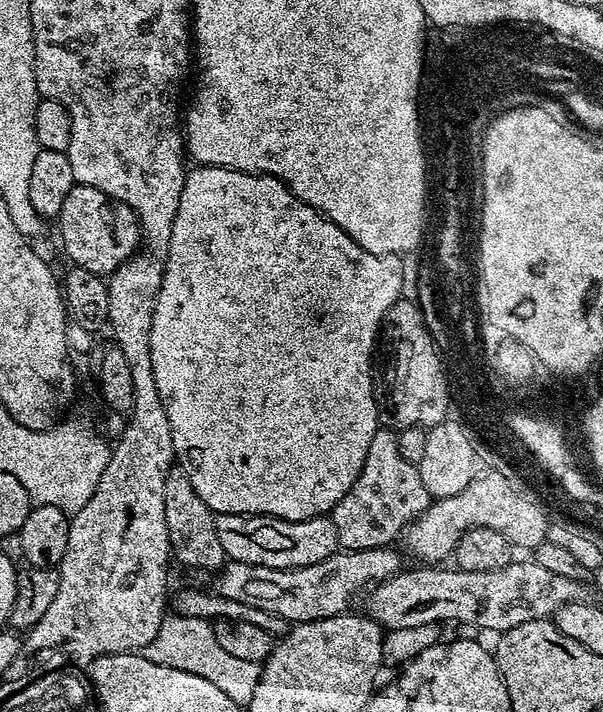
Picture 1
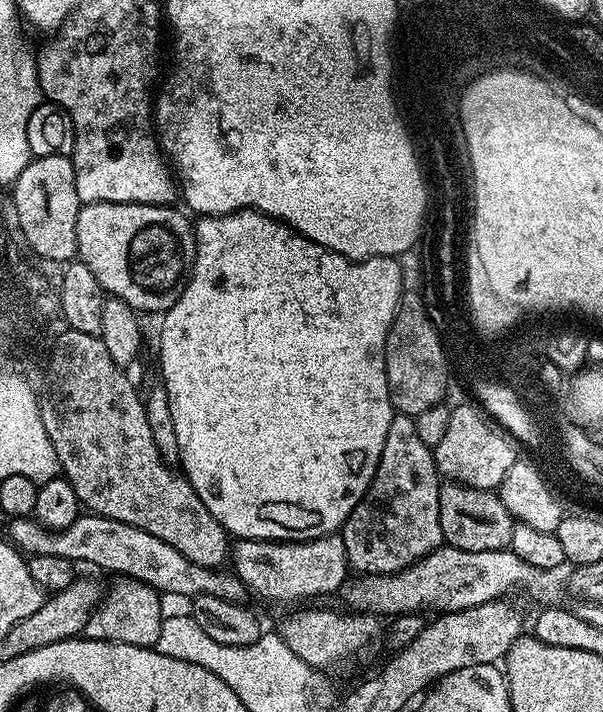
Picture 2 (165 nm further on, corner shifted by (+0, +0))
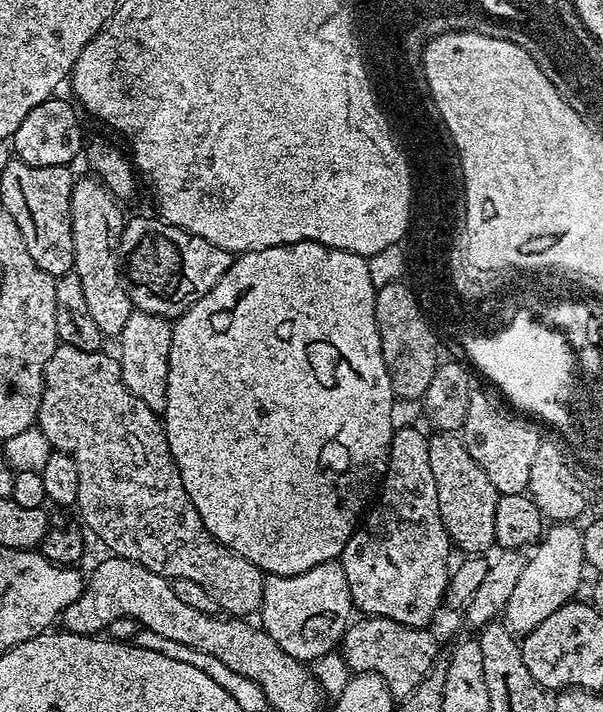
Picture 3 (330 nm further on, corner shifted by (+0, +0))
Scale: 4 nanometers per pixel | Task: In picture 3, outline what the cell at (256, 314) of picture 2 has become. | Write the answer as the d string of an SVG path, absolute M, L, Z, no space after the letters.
M309 240L298 242L297 244L270 246L269 248L254 250L253 252L242 252L233 259L230 270L226 270L226 274L222 274L222 278L218 278L218 286L214 286L214 290L210 290L210 294L198 298L198 302L194 302L194 306L190 306L183 314L175 317L172 324L170 370L168 371L168 385L166 386L166 406L162 413L162 419L164 421L164 433L170 446L170 454L182 474L182 486L186 486L186 494L190 494L190 502L194 502L194 510L198 510L206 530L210 530L210 534L218 542L222 542L222 546L226 546L230 550L237 552L242 558L254 562L254 566L258 566L268 576L302 574L322 562L339 558L346 546L346 542L361 523L362 517L365 515L378 485L384 479L385 472L388 471L388 451L392 449L392 433L394 431L392 426L394 393L392 391L392 383L390 382L390 374L386 370L386 362L382 358L382 342L378 334L378 326L376 325L377 286L371 281L368 263L369 261L365 257L353 252L338 250L337 248L327 248L325 244L310 242Z

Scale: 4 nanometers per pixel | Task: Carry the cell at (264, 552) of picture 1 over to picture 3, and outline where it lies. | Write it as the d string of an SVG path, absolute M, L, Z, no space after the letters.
M336 560L322 562L302 574L268 576L264 581L259 623L264 632L295 660L315 662L327 652L337 651L353 616L354 605L346 582L346 570L342 570Z

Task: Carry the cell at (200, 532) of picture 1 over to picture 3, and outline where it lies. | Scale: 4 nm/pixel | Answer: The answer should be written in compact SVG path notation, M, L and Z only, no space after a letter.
M135 310L130 314L130 319L126 321L126 326L122 328L118 337L122 382L126 382L134 398L142 398L142 402L146 402L146 406L150 406L150 410L158 414L163 413L166 406L171 341L172 324L165 317Z

